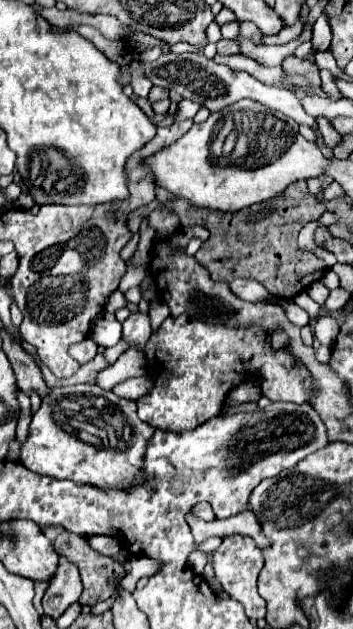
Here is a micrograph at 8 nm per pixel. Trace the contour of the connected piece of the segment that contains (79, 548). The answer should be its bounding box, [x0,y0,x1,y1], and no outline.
[54,532,126,606]

